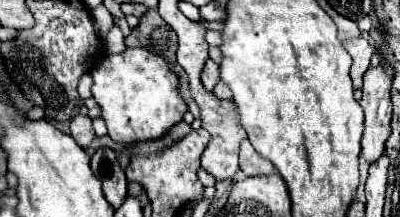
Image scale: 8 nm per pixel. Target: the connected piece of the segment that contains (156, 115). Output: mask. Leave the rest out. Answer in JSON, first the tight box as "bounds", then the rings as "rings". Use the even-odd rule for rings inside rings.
{"bounds":[92,47,186,143],"rings":[[[144,47],[126,49],[118,55],[106,55],[92,69],[92,97],[102,109],[108,135],[114,141],[134,143],[162,137],[186,111],[186,103],[178,95],[178,77],[168,69],[160,55]]]}

